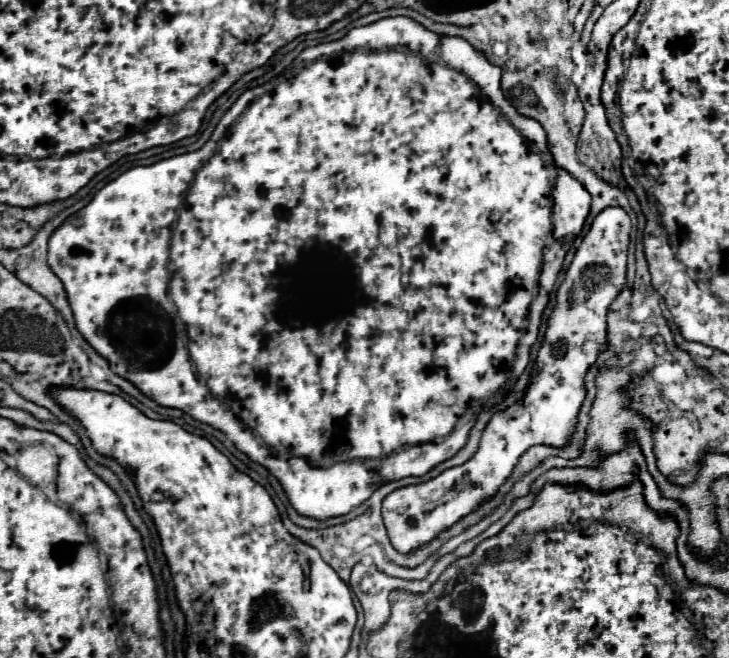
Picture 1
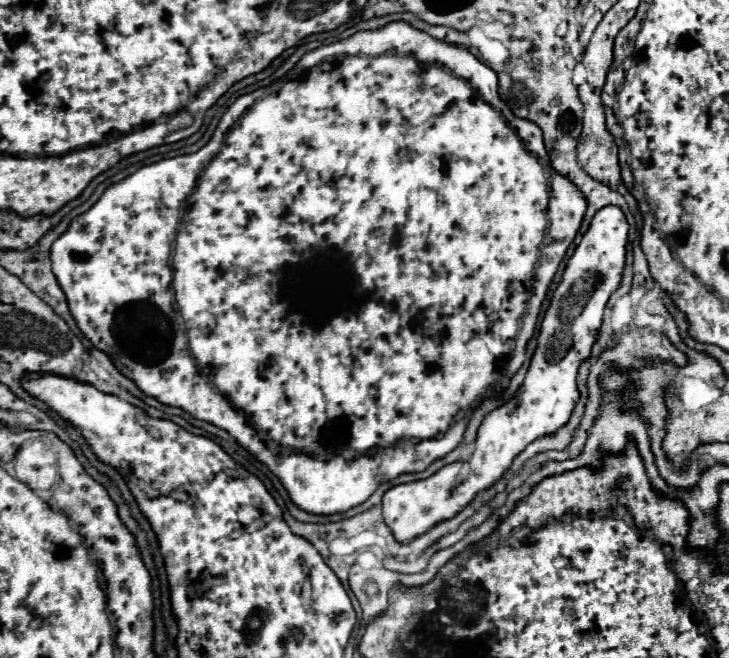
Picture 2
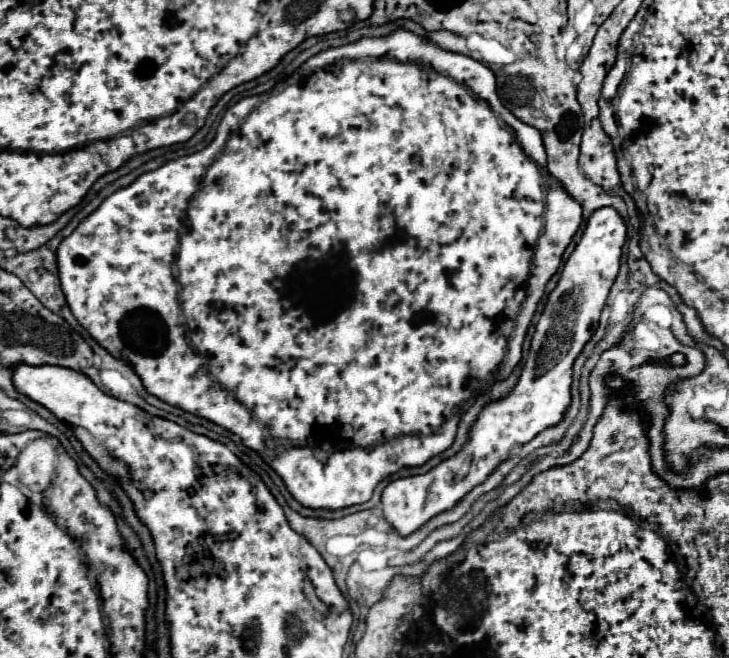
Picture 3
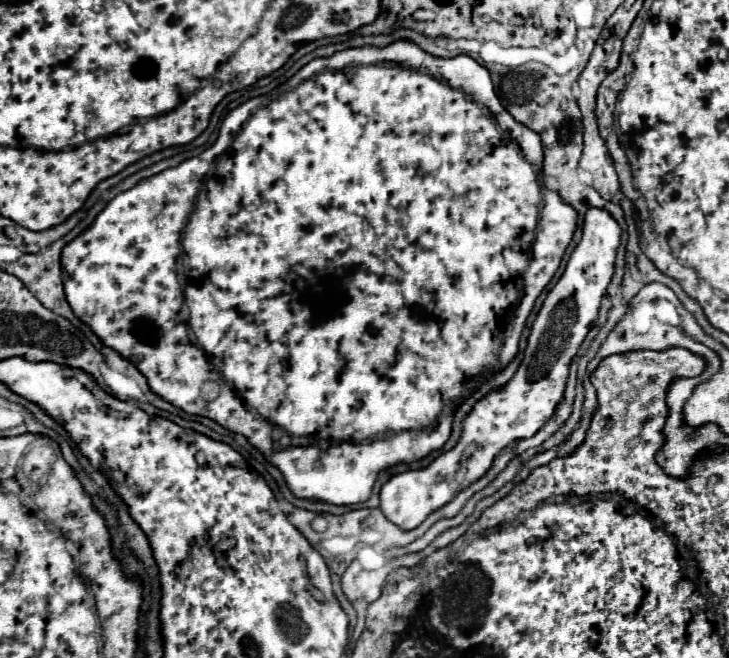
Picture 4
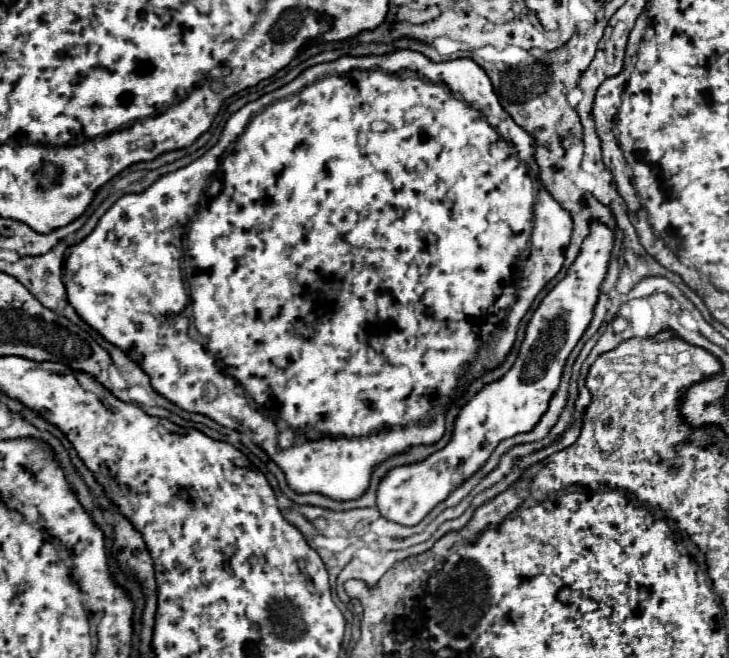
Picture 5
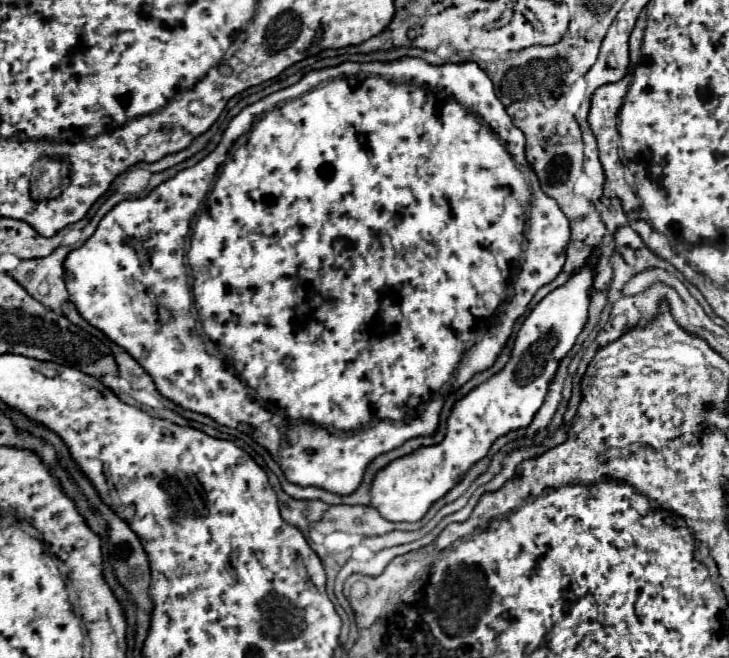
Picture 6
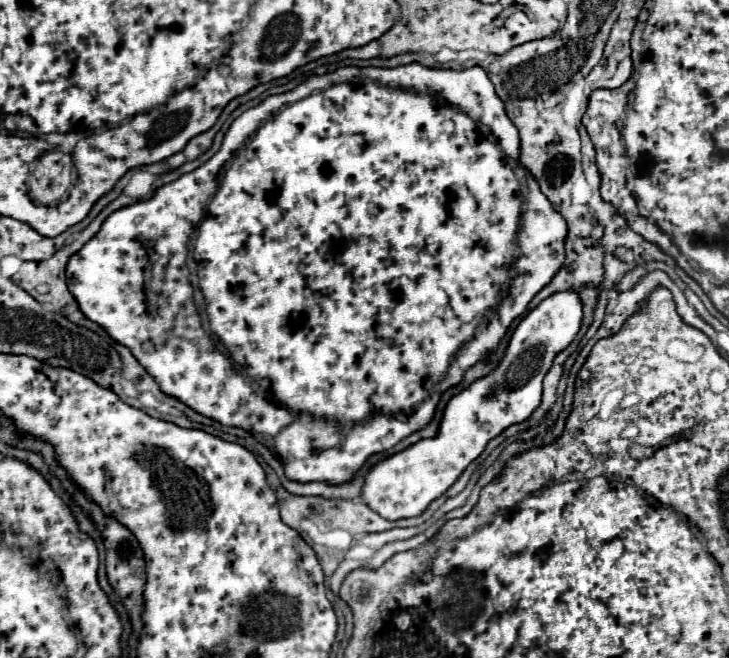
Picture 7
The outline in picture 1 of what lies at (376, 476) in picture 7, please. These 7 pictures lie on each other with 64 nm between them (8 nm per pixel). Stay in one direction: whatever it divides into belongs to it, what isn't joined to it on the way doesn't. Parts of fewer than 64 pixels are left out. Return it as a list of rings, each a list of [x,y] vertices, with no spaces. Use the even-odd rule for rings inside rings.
[[[606,208],[594,218],[562,286],[558,288],[558,302],[548,320],[548,330],[532,370],[528,392],[520,402],[492,416],[482,434],[478,452],[462,466],[448,468],[424,484],[398,488],[384,498],[382,518],[388,538],[400,554],[410,554],[426,546],[440,532],[474,512],[486,498],[492,498],[528,448],[536,444],[562,448],[570,442],[570,436],[578,424],[580,406],[586,398],[586,372],[596,364],[598,354],[608,348],[608,308],[626,288],[630,228],[630,216],[622,208]]]

